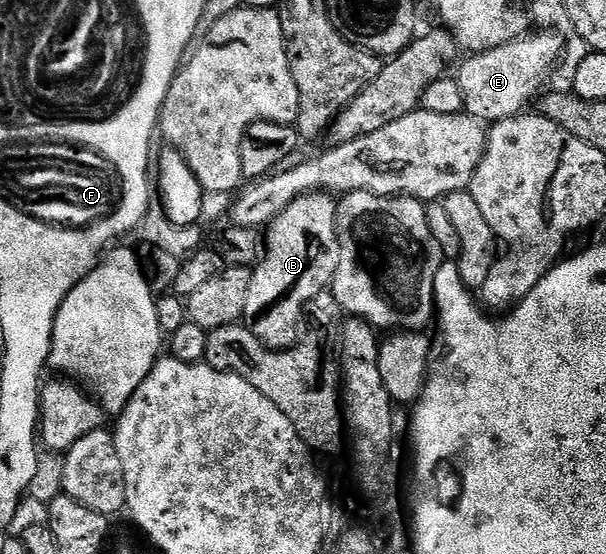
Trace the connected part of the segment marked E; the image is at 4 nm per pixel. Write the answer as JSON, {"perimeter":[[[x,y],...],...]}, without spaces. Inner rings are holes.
{"perimeter":[[[531,31],[487,52],[475,52],[465,57],[467,60],[456,71],[460,94],[464,94],[465,115],[473,116],[479,122],[507,120],[519,115],[525,109],[522,107],[534,95],[539,95],[538,87],[543,86],[558,63],[564,45],[563,38],[554,33],[556,31],[541,31]]]}

